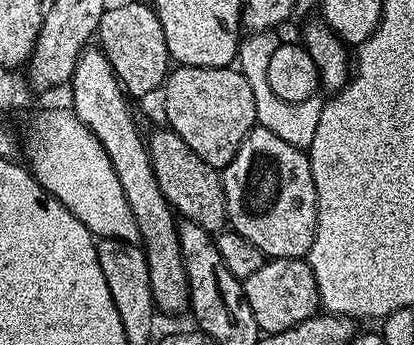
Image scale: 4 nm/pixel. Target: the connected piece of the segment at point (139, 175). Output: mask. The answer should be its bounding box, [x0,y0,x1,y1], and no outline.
[72,47,189,313]

